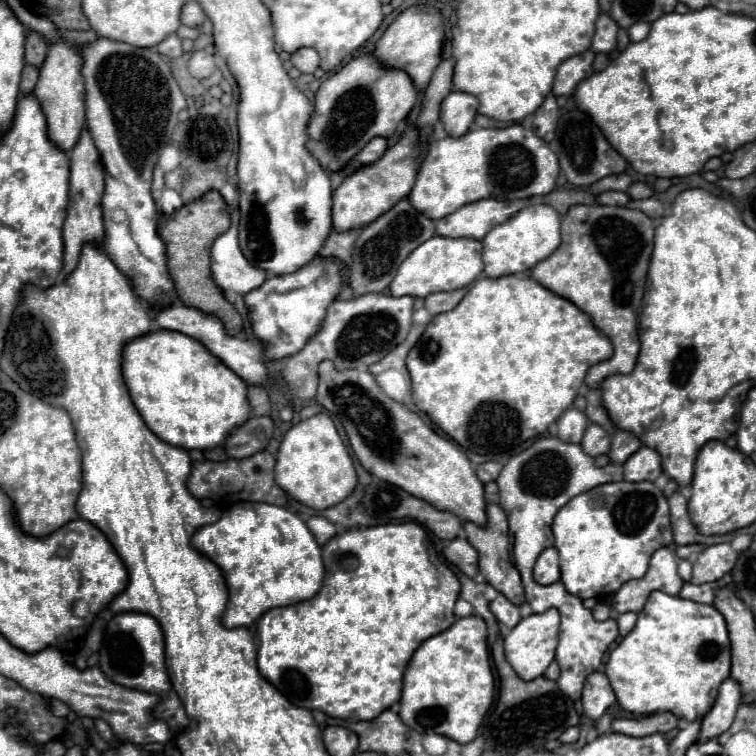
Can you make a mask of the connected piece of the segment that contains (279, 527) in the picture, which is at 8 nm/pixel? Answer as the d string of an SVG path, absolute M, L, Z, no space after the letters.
M251 501L237 503L217 523L201 527L193 535L191 547L197 549L207 559L211 559L225 577L229 589L229 603L221 617L225 627L247 627L273 607L285 607L311 599L323 583L325 571L323 571L321 549L299 514L291 513L289 508L269 503L251 503Z

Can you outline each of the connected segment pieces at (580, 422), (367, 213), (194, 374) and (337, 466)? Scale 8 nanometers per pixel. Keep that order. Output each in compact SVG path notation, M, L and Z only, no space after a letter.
M567 409L557 421L557 437L565 443L581 443L585 427L589 425L587 417L579 409Z
M415 127L405 129L401 141L389 147L377 163L361 167L337 187L337 191L333 193L333 229L337 233L367 227L369 223L373 223L373 219L377 219L379 215L389 211L389 207L409 195L415 183L415 159L425 153L425 149L417 145L417 141L419 131Z
M155 329L125 343L123 377L133 405L139 409L147 427L165 443L181 449L213 449L221 445L233 429L241 427L249 419L251 413L247 401L247 383L237 373L233 373L219 357L207 351L203 343L179 331Z
M327 411L299 421L285 433L281 447L277 451L275 483L293 499L317 511L329 509L345 501L355 491L357 473L353 467L353 459L343 439L339 437L333 417Z

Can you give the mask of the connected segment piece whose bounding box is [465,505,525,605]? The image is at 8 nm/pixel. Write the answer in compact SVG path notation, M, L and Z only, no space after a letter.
M487 505L487 525L477 527L473 523L465 523L465 531L467 531L469 543L479 553L479 571L487 579L487 583L493 585L499 593L503 593L513 605L523 605L525 603L525 591L523 591L521 575L519 575L517 567L511 563L509 523L507 523L507 515L501 511L501 507L499 505Z

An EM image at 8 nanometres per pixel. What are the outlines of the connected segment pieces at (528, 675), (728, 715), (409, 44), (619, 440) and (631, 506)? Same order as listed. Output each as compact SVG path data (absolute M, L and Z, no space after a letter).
M549 609L545 613L533 613L521 619L503 639L505 657L509 665L525 681L533 681L545 673L549 663L555 659L557 643L559 643L559 611L557 609Z
M727 679L719 687L719 697L717 697L715 705L701 721L701 733L699 733L697 741L705 743L709 739L717 739L721 733L725 733L731 727L739 705L741 705L741 689L733 679Z
M427 5L409 7L387 27L383 37L377 41L373 55L383 67L405 71L413 79L415 87L423 91L429 85L435 67L441 63L443 37L445 37L443 17L435 7L427 7Z
M617 431L613 435L613 441L611 441L611 451L609 451L609 457L613 463L625 463L637 449L641 447L639 439L629 433L629 431Z
M605 483L573 497L561 507L553 519L553 535L561 559L561 583L565 589L581 599L603 599L605 595L619 591L627 581L641 579L649 567L651 555L673 541L667 495L653 483Z

